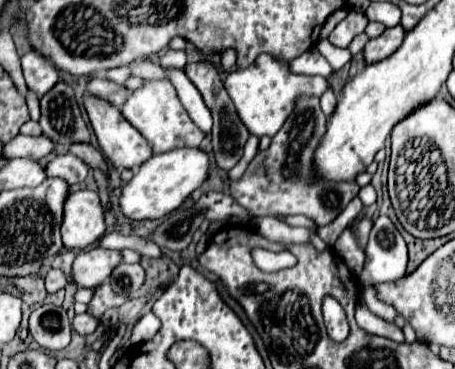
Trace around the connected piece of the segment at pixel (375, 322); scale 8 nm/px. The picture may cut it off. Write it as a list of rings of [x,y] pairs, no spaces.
[[[359,302],[357,304],[357,312],[355,312],[355,318],[357,318],[357,324],[369,332],[369,334],[375,334],[375,336],[383,336],[383,338],[389,338],[389,340],[395,340],[395,342],[403,342],[403,332],[401,328],[397,328],[393,322],[387,322],[379,316],[375,316],[373,312],[369,312],[369,308],[365,306],[365,302]]]

